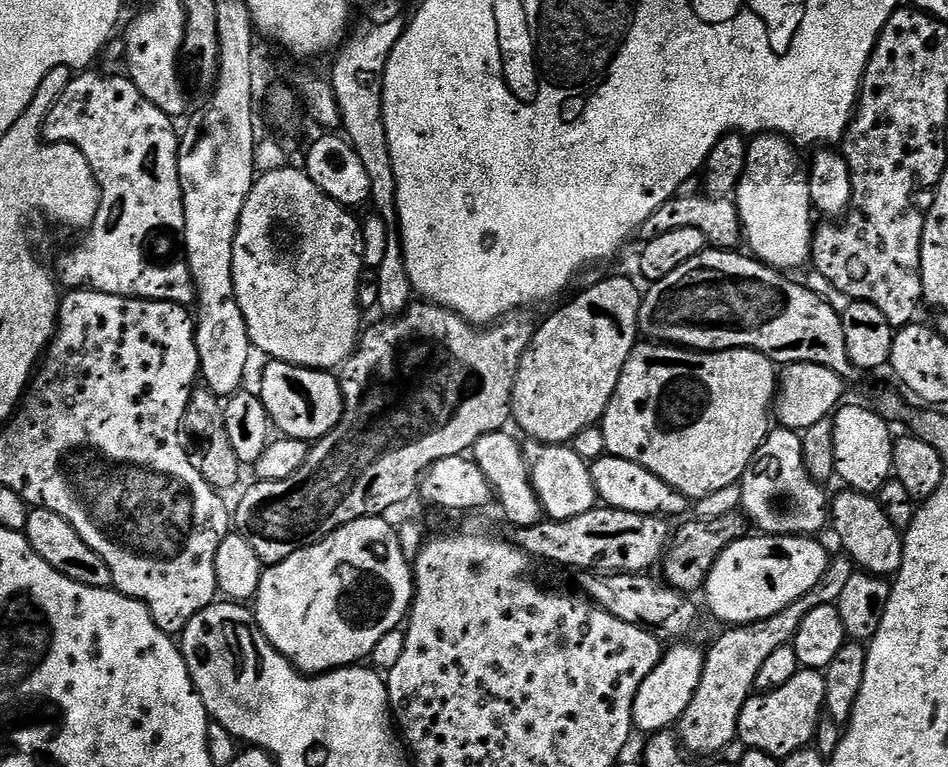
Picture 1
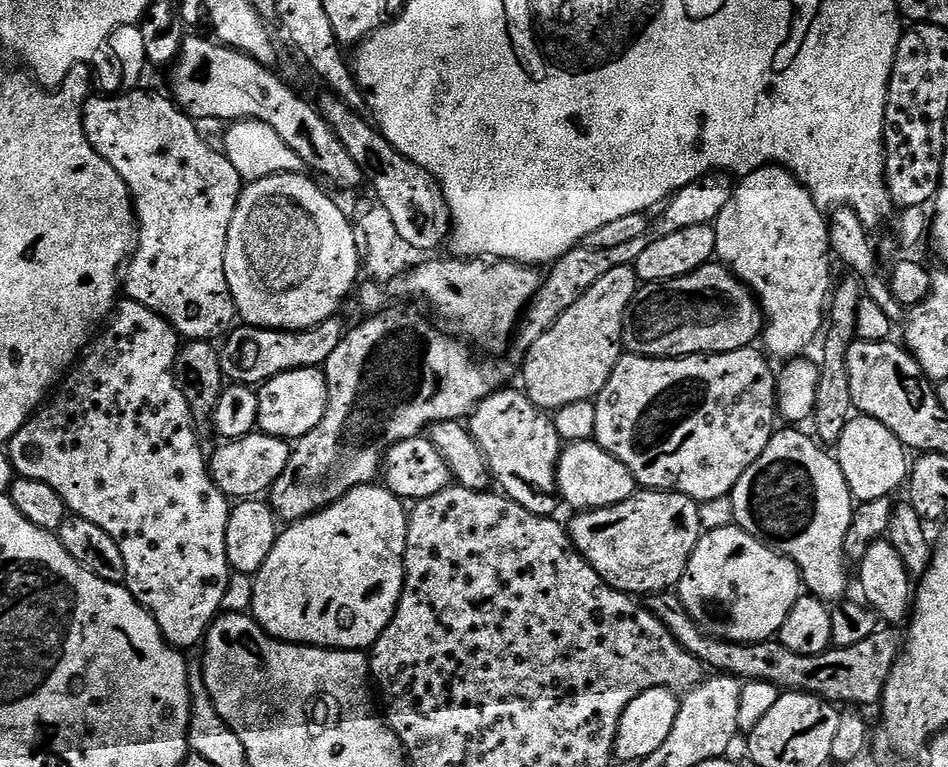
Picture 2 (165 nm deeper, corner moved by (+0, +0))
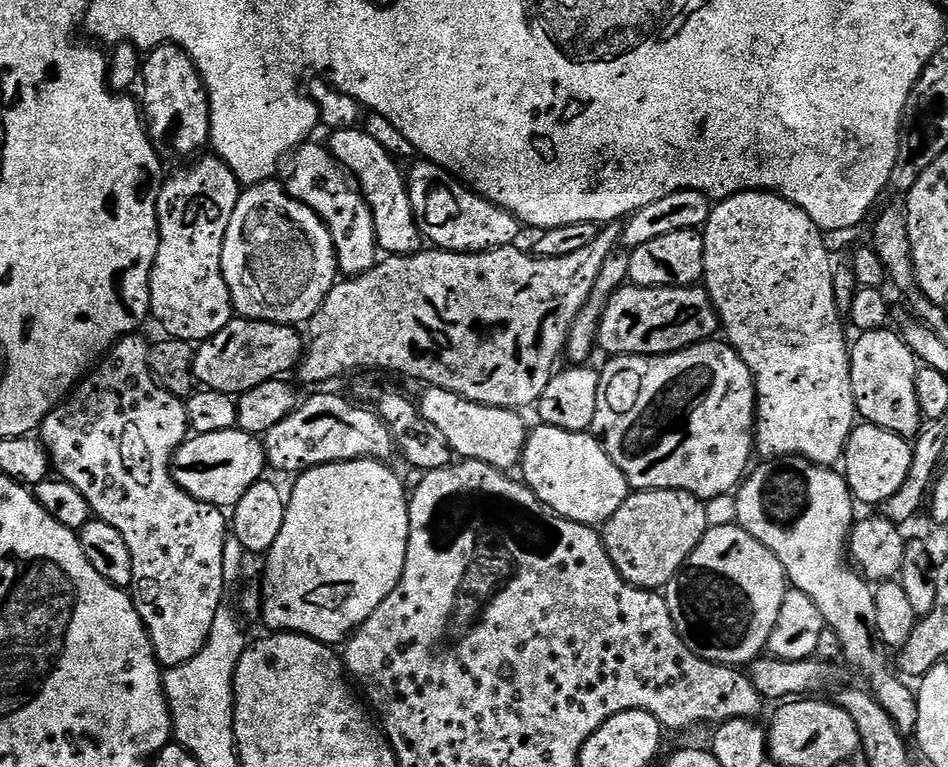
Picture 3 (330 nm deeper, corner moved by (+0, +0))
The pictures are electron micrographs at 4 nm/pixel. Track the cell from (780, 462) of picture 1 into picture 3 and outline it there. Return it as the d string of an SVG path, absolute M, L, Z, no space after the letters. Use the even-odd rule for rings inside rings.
M781 456L768 458L757 463L745 475L738 491L735 493L738 506L738 523L746 529L762 546L766 546L782 562L788 583L795 591L806 594L818 606L825 625L838 634L838 642L842 642L842 656L856 668L861 668L866 675L872 676L870 691L876 701L892 716L901 733L912 734L916 731L918 722L918 702L916 692L903 684L895 671L888 669L888 656L885 645L876 634L878 610L876 609L876 594L873 585L850 563L850 537L854 527L852 520L852 504L854 497L848 488L848 481L835 467L815 464L803 460L801 456Z

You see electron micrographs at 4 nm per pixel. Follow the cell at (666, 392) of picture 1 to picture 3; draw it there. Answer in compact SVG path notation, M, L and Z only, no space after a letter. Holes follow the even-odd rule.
M715 339L705 340L702 344L695 344L689 348L684 348L680 352L673 352L670 356L617 356L609 359L605 368L599 369L600 385L598 386L598 410L594 410L594 422L591 431L595 433L601 444L604 445L606 454L618 466L618 470L622 470L622 474L628 479L629 485L636 490L651 490L653 488L669 488L670 490L686 490L690 494L694 494L699 500L707 502L710 498L718 498L719 496L729 495L743 481L746 473L749 471L750 465L753 463L754 457L754 429L756 427L756 383L752 377L752 371L746 366L746 362L742 362L742 358L732 349L732 345L727 342L716 344Z

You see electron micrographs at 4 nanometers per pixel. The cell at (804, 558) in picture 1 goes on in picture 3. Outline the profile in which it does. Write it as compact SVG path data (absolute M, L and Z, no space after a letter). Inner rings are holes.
M735 523L709 528L662 595L678 634L691 652L711 664L747 666L767 649L782 598L789 590L782 562Z

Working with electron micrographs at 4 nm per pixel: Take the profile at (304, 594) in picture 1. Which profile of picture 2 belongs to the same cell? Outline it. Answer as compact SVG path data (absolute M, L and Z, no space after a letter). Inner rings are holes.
M375 483L363 484L361 488L350 490L346 495L341 496L335 504L316 512L313 516L308 516L305 520L297 520L289 523L288 528L279 533L276 544L270 550L266 562L258 571L252 582L254 598L252 599L251 615L257 624L270 636L285 641L289 644L311 644L314 648L334 648L345 652L355 652L357 650L371 649L376 640L390 626L390 622L396 613L396 607L400 601L400 595L404 589L404 551L406 550L406 538L408 537L409 515L403 510L403 500L399 496L388 491L387 487L379 486Z

